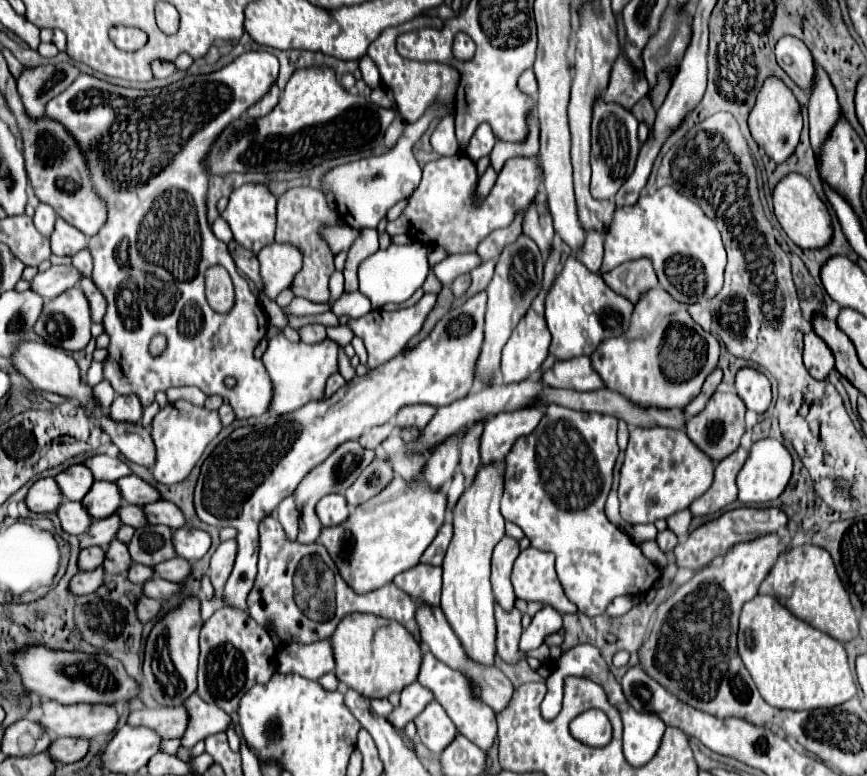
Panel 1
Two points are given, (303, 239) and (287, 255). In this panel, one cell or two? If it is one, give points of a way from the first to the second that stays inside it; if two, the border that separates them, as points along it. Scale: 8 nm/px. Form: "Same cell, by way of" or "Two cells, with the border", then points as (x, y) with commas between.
Two cells, with the border (274, 243), (291, 243), (301, 251), (302, 268), (300, 272), (297, 272), (290, 288)

